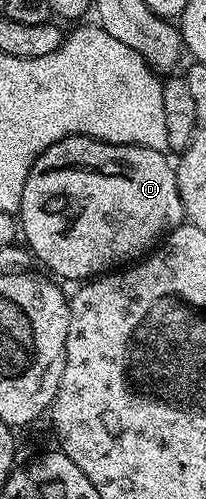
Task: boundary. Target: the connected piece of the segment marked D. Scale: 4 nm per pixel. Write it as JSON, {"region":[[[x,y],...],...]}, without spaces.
{"region":[[[65,137],[56,143],[52,143],[32,163],[32,171],[28,171],[28,179],[24,183],[24,195],[18,208],[20,214],[20,233],[28,246],[29,252],[35,258],[38,257],[55,273],[55,278],[63,277],[73,283],[85,283],[93,278],[101,277],[127,263],[137,262],[147,256],[165,238],[166,234],[177,225],[183,224],[186,212],[180,203],[180,191],[178,190],[178,175],[171,158],[163,150],[149,149],[139,145],[113,145],[107,141],[98,141],[94,137]]]}

